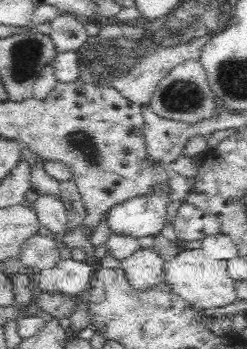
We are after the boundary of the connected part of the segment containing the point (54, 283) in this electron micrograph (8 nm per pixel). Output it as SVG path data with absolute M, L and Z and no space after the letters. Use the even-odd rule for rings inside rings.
M81 259L60 260L54 268L41 270L37 290L45 294L67 294L71 297L88 292L94 269Z

